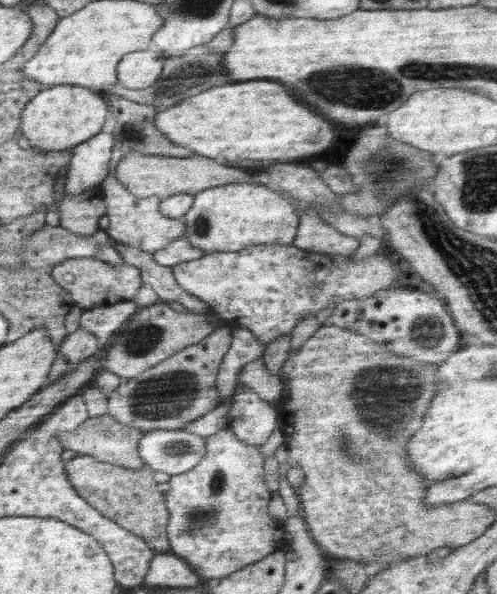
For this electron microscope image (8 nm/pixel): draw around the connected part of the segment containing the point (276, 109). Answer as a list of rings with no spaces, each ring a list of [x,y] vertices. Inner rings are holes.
[[[271,80],[235,82],[201,92],[193,98],[185,98],[185,102],[159,112],[153,119],[153,125],[175,145],[190,149],[196,156],[223,160],[224,163],[228,161],[291,163],[298,159],[307,162],[315,154],[331,147],[333,140],[337,138],[335,136],[337,128],[329,120],[313,112],[307,104],[295,102],[283,84]]]

